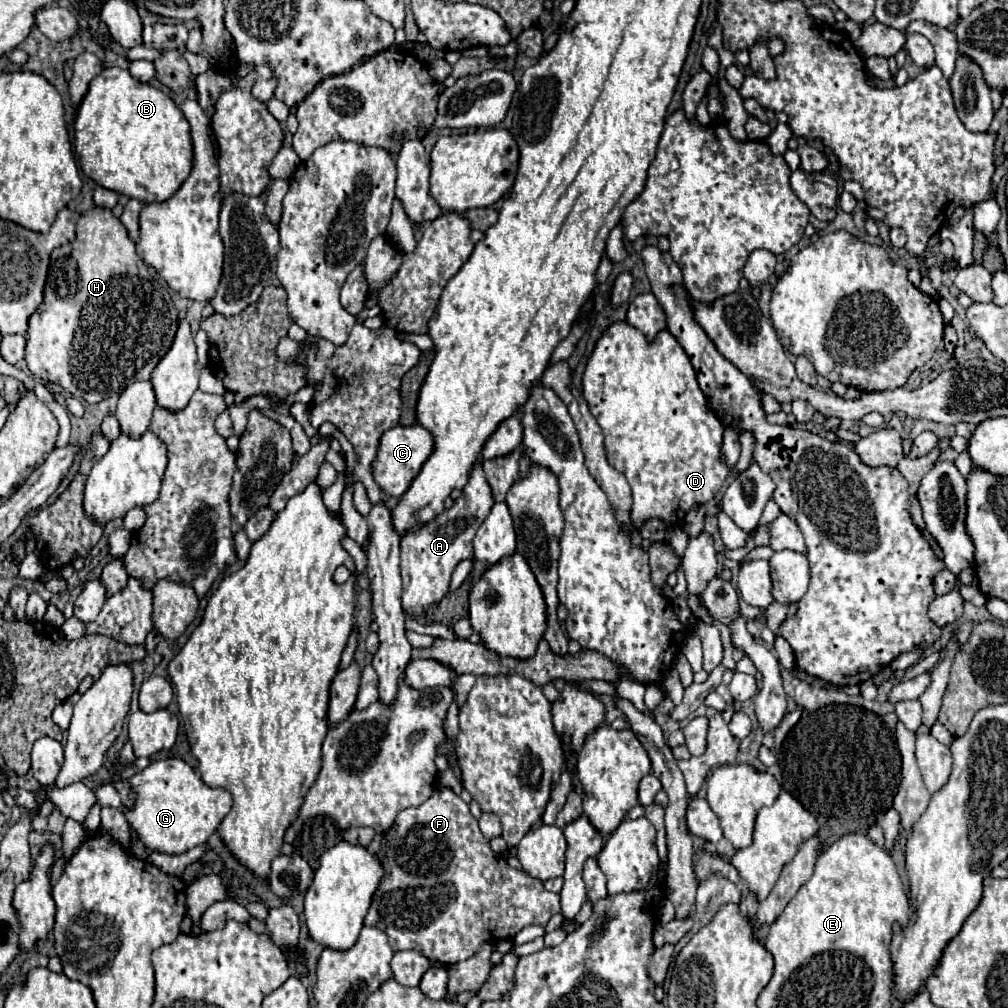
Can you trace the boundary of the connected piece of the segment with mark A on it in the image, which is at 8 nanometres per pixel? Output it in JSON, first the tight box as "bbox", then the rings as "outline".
{"bbox":[401,462,493,618],"outline":[[[481,462],[475,464],[471,476],[469,476],[469,482],[467,486],[463,488],[463,494],[459,500],[455,500],[453,508],[449,510],[443,510],[443,514],[439,514],[435,520],[431,520],[429,524],[417,528],[415,532],[407,534],[403,538],[403,552],[401,552],[401,580],[403,580],[403,610],[405,614],[413,616],[413,618],[425,618],[427,610],[431,604],[437,604],[441,602],[447,592],[449,592],[449,580],[451,580],[451,574],[455,570],[455,566],[465,560],[465,558],[473,558],[473,544],[471,540],[475,538],[475,532],[477,528],[481,526],[481,522],[487,518],[491,506],[493,506],[493,496],[491,496],[491,488],[483,476],[483,470],[481,470]]]}

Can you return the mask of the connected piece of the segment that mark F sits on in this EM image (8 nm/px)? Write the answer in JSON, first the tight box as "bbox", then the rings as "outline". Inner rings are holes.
{"bbox":[365,786,561,964],"outline":[[[445,786],[437,788],[421,806],[405,808],[397,814],[395,826],[385,834],[385,842],[377,856],[383,864],[383,878],[373,894],[365,924],[383,930],[389,936],[393,952],[415,950],[427,958],[455,964],[471,958],[485,942],[511,940],[519,930],[531,924],[547,926],[551,916],[561,910],[559,894],[545,890],[541,880],[511,868],[505,856],[491,850],[469,806]]]}

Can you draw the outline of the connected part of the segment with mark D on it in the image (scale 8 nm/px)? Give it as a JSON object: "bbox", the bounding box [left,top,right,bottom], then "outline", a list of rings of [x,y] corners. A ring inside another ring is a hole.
{"bbox":[583,324,731,528],"outline":[[[611,324],[587,362],[583,374],[583,397],[603,430],[607,462],[625,474],[633,490],[631,520],[637,528],[651,518],[665,522],[669,528],[681,528],[685,514],[693,506],[705,504],[719,494],[731,472],[721,454],[725,426],[701,392],[689,356],[669,330],[661,330],[649,344],[643,332],[631,324]]]}

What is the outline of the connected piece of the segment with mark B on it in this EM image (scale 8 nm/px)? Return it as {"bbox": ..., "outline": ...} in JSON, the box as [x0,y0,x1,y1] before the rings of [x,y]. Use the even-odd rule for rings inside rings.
{"bbox":[75,68,193,202],"outline":[[[105,68],[89,86],[89,92],[87,96],[83,98],[81,106],[77,108],[77,116],[75,116],[75,150],[77,154],[81,156],[81,168],[85,172],[85,176],[93,178],[99,186],[107,188],[107,190],[113,190],[117,194],[125,194],[129,198],[135,198],[135,200],[141,200],[141,202],[163,202],[167,198],[171,198],[179,186],[185,182],[185,178],[189,176],[191,168],[193,168],[193,142],[191,142],[191,130],[189,130],[189,122],[187,118],[183,116],[183,112],[179,110],[179,106],[161,90],[153,88],[151,84],[145,84],[145,82],[139,82],[131,76],[129,70],[125,68]]]}

